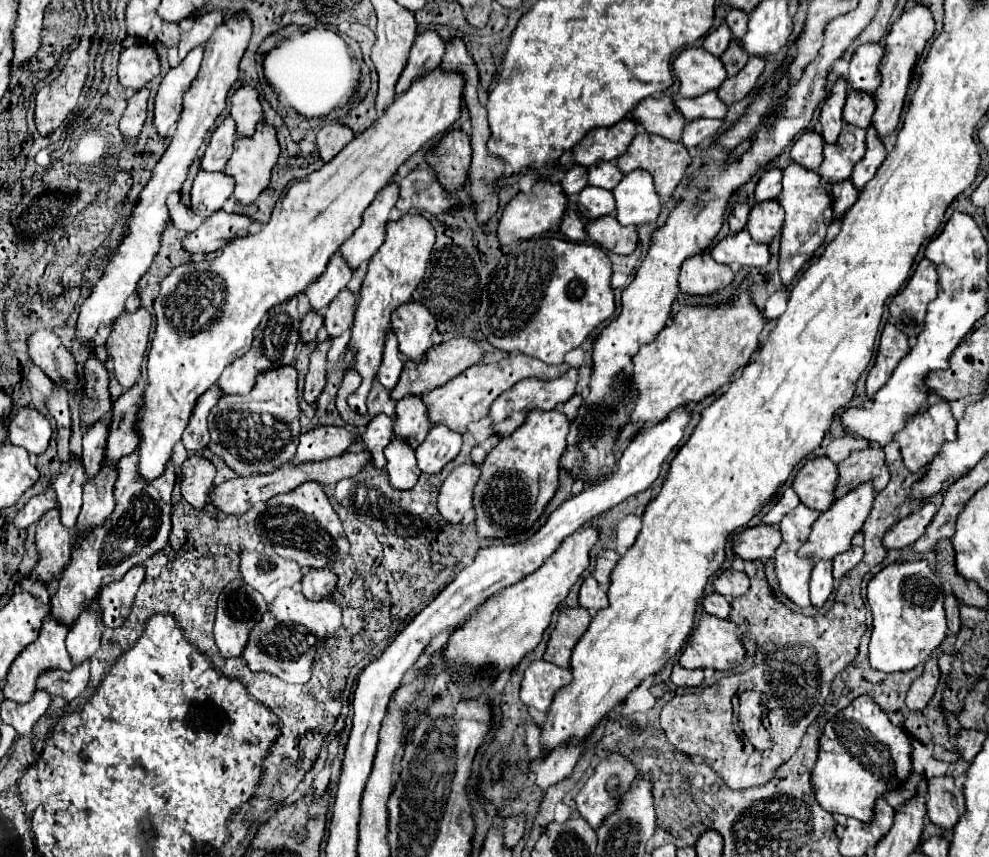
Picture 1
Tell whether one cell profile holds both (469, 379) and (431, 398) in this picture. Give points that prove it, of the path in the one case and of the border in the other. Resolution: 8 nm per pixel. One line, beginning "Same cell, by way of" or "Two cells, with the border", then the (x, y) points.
Same cell, by way of (444, 392), (435, 395)

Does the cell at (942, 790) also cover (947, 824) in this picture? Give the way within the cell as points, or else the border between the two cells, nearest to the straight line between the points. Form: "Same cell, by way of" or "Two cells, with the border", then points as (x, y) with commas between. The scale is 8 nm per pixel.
Same cell, by way of (945, 807)

